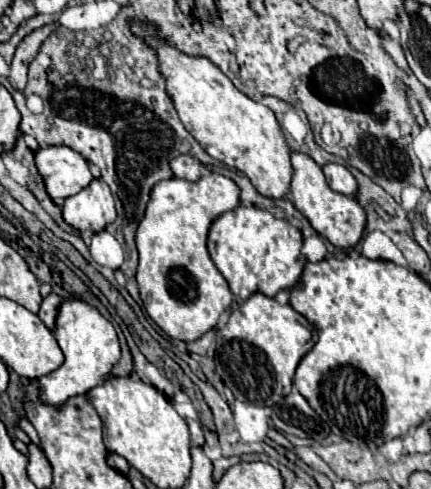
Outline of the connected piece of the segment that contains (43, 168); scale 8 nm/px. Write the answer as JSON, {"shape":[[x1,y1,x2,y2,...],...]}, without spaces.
{"shape":[[44,146,34,154,34,162,48,196,58,206,94,180,88,162,68,146]]}

